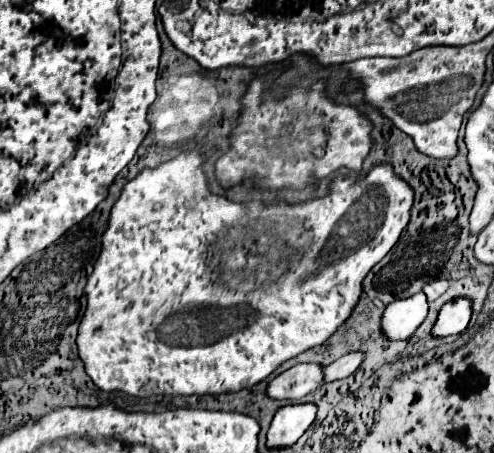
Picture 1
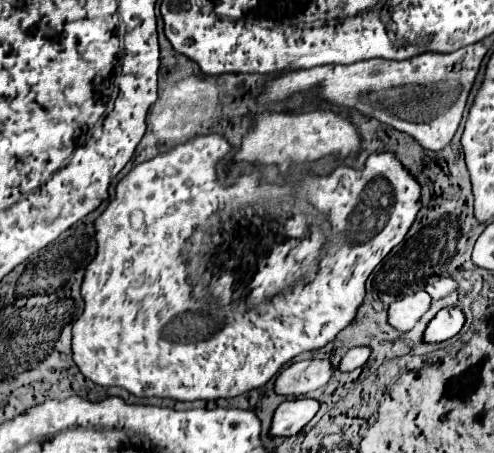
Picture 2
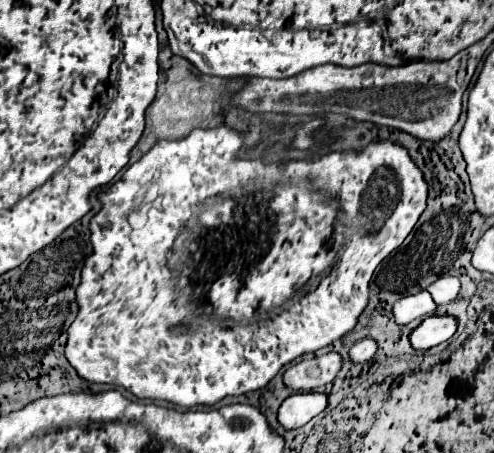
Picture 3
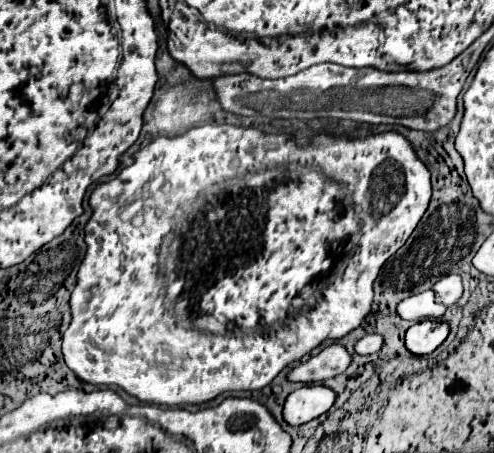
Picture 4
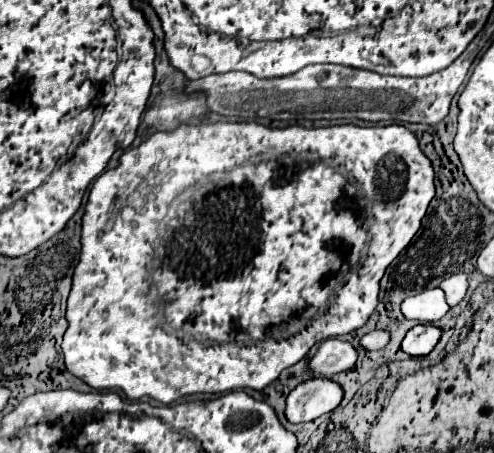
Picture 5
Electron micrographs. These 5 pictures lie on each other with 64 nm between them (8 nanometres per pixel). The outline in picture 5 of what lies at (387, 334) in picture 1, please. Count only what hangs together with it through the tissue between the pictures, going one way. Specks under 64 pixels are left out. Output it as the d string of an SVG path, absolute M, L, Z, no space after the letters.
M440 288L424 290L422 294L410 296L402 302L402 314L410 320L420 320L424 324L438 322L448 310L450 310L450 306Z

